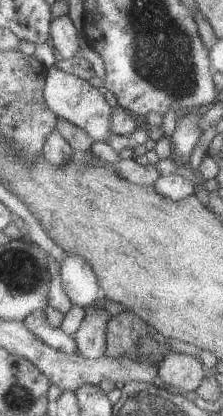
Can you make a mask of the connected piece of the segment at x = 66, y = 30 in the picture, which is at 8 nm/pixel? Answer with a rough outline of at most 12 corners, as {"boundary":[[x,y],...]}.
{"boundary":[[69,16],[53,18],[51,44],[63,59],[79,56],[81,32]]}

